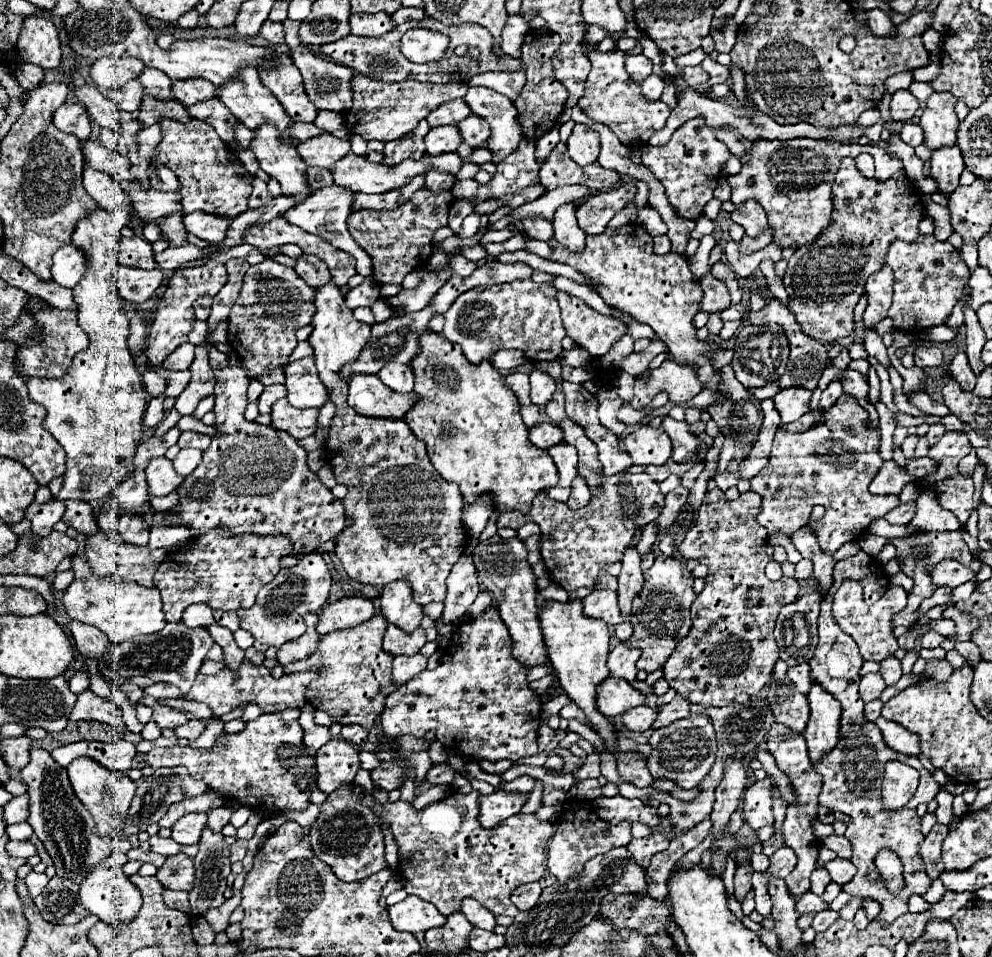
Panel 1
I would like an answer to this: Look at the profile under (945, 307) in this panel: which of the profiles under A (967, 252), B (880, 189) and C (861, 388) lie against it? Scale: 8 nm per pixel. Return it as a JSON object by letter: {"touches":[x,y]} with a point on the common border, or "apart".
{"A":{"touches":[963,261]},"B":{"touches":[898,240]},"C":"apart"}

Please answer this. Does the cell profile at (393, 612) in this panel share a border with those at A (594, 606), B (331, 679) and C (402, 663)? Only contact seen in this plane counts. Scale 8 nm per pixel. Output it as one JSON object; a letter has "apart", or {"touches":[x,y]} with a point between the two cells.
{"A":"apart","B":{"touches":[383,615]},"C":"apart"}

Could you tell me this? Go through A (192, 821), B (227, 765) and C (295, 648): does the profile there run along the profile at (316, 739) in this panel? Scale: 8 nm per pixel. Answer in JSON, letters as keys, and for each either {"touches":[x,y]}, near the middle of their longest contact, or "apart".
{"A":"apart","B":{"touches":[302,734]},"C":"apart"}

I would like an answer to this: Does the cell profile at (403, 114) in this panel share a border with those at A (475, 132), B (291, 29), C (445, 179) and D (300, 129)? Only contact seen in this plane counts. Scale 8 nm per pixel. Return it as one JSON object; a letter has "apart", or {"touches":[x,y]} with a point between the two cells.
{"A":"apart","B":{"touches":[351,95]},"C":"apart","D":"apart"}

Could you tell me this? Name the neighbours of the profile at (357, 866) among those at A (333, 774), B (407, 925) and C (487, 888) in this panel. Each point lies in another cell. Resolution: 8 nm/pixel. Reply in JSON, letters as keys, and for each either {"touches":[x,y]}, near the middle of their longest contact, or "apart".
{"A":{"touches":[339,786]},"B":"apart","C":{"touches":[370,808]}}

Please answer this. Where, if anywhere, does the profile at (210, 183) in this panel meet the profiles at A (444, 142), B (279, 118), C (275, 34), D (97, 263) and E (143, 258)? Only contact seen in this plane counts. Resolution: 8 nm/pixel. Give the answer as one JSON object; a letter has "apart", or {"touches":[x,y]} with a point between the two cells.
{"A":"apart","B":"apart","C":"apart","D":"apart","E":"apart"}

